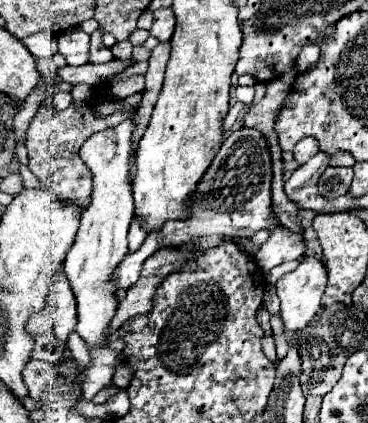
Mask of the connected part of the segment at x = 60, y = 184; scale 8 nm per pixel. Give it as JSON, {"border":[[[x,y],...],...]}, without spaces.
{"border":[[[105,84],[97,86],[95,94],[89,100],[85,100],[81,104],[71,102],[69,108],[65,108],[65,110],[53,108],[53,94],[55,92],[57,92],[55,88],[49,88],[45,92],[45,100],[43,100],[39,112],[35,114],[35,118],[31,120],[31,126],[29,126],[27,140],[25,140],[25,148],[27,148],[27,154],[29,154],[29,170],[43,182],[43,186],[57,200],[67,202],[67,204],[75,204],[79,208],[79,212],[85,212],[85,208],[89,208],[89,204],[91,204],[93,174],[85,166],[85,162],[79,158],[79,148],[95,132],[101,132],[109,126],[117,126],[123,120],[127,120],[129,116],[133,116],[137,112],[137,106],[121,104],[109,116],[97,118],[95,104],[103,102],[103,100],[109,100],[109,90],[105,88]]]}

